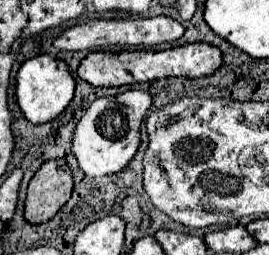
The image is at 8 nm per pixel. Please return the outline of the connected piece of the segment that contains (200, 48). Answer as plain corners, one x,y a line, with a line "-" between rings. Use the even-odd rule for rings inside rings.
189,43
185,47
173,47
165,51
123,51
123,53
109,53
109,51
97,51
89,53
79,69
77,75
95,85
95,87
119,87
119,85
131,85
131,83
143,83
143,81
155,81
163,77
205,77
219,69
223,63
221,51
207,43

